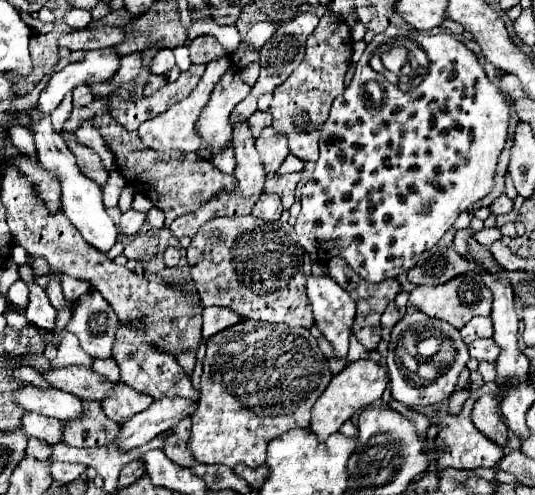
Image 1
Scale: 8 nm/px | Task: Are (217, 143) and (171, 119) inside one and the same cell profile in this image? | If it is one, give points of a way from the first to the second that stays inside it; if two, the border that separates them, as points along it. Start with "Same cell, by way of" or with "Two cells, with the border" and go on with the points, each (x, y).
Two cells, with the border (202, 149), (201, 138), (196, 132), (197, 121), (200, 119), (204, 108), (207, 108), (210, 96), (218, 82), (220, 82), (221, 77), (232, 66)

